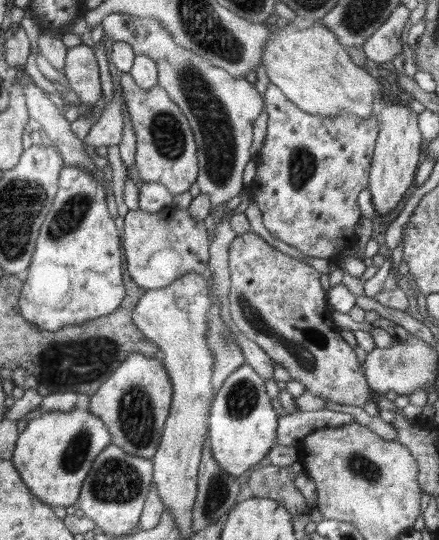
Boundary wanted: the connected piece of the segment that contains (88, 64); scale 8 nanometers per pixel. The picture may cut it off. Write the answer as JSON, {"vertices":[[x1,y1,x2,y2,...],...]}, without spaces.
{"vertices":[[81,43,66,52,64,75,81,104,95,106,102,98,98,57,89,45]]}

